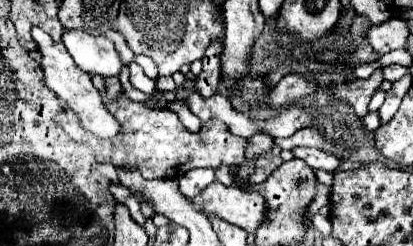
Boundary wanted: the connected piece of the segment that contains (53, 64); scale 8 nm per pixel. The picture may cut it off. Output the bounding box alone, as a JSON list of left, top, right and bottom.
[32,27,120,139]

